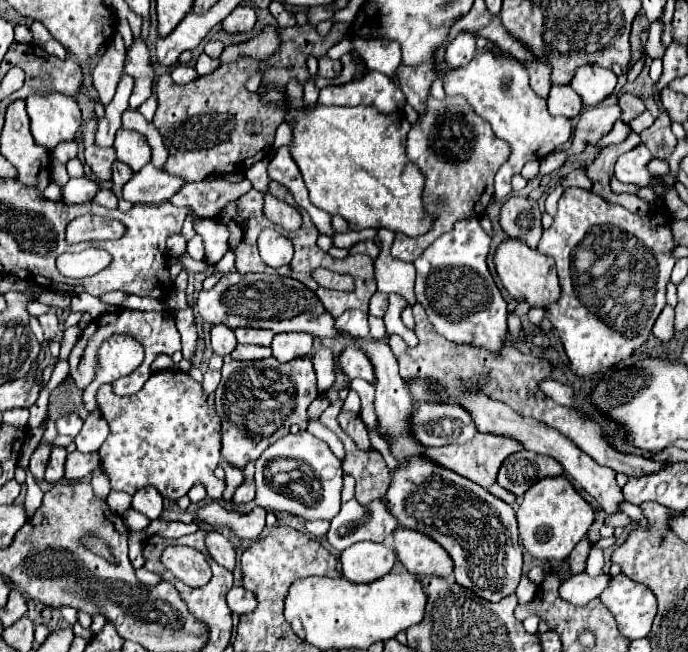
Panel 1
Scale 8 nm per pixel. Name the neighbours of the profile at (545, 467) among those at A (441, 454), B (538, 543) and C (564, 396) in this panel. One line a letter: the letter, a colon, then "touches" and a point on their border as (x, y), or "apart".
A: touches (503, 461)
B: touches (539, 481)
C: apart

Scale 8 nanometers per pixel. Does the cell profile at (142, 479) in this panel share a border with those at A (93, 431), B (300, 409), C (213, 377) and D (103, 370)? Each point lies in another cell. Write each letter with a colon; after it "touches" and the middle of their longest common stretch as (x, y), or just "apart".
A: touches (108, 428)
B: touches (220, 431)
C: touches (203, 390)
D: touches (97, 392)

